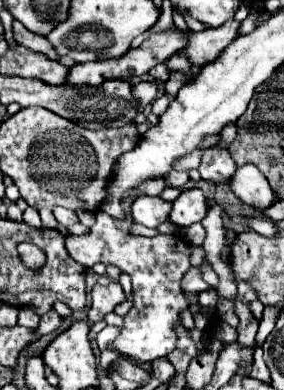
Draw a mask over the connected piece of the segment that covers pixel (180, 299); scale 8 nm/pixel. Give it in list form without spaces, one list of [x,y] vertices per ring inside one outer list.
[[[96,212],[96,224],[88,234],[66,236],[68,254],[86,268],[94,264],[112,264],[126,272],[132,280],[134,304],[124,316],[124,326],[120,336],[112,342],[120,352],[132,356],[138,362],[152,362],[154,358],[168,356],[178,342],[176,326],[182,324],[180,312],[188,308],[188,296],[180,286],[182,276],[190,268],[192,246],[176,234],[158,234],[154,238],[132,236],[120,230],[112,216],[106,212]]]

